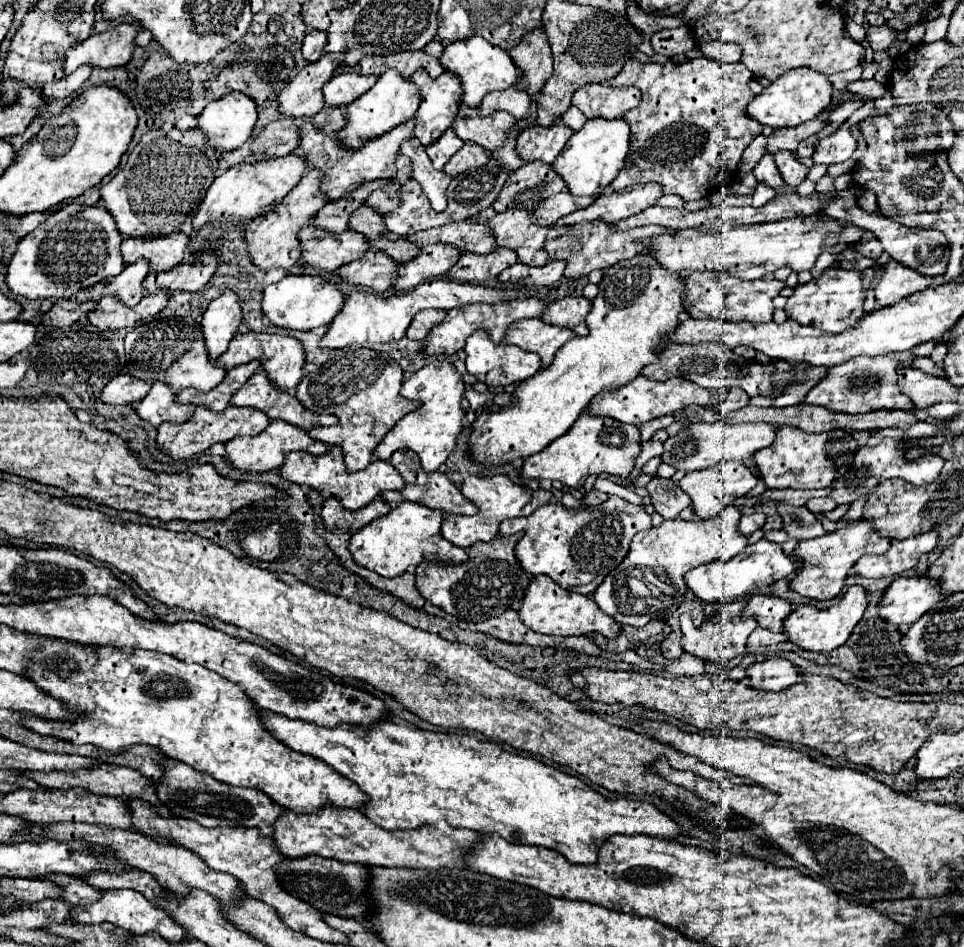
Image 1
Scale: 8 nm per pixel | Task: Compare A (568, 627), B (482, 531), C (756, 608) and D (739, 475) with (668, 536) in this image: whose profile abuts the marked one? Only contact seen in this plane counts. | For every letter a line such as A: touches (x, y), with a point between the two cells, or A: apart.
A: touches (605, 612)
B: apart
C: apart
D: touches (716, 515)

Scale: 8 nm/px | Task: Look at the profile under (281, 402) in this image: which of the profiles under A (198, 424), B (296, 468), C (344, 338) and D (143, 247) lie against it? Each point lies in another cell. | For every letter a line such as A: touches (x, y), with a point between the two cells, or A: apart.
A: touches (253, 408)
B: apart
C: apart
D: apart

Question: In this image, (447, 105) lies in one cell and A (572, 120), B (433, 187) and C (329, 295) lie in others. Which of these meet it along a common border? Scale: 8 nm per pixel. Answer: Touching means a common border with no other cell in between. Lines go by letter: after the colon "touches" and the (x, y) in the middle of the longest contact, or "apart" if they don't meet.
A: apart
B: touches (419, 140)
C: apart

